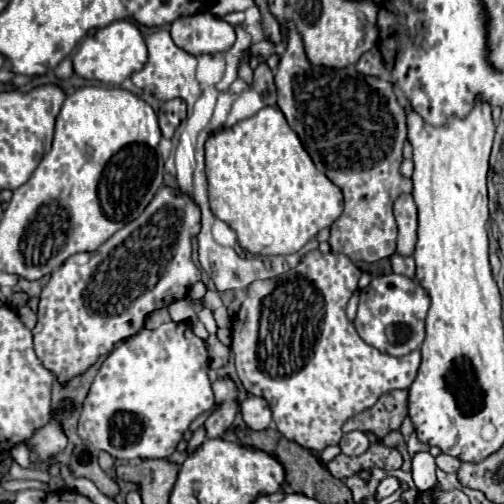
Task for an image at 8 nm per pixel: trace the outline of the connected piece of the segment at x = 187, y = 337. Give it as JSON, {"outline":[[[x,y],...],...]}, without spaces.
{"outline":[[[166,322],[120,342],[102,362],[82,404],[78,434],[118,460],[170,458],[190,422],[212,408],[208,352],[188,322]]]}

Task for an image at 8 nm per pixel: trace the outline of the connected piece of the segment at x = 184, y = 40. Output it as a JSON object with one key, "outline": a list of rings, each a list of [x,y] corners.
{"outline":[[[210,12],[174,20],[170,34],[178,48],[194,56],[226,52],[234,44],[234,28]]]}

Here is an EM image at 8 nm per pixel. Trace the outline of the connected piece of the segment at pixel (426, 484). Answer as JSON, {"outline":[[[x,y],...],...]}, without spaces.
{"outline":[[[418,452],[412,460],[412,476],[418,492],[438,492],[436,462],[430,452]]]}

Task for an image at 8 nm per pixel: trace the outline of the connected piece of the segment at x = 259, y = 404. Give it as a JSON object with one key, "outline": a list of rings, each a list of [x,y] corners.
{"outline":[[[248,396],[240,404],[240,412],[242,412],[246,426],[252,430],[266,430],[272,422],[272,412],[270,412],[268,402],[258,396]]]}

